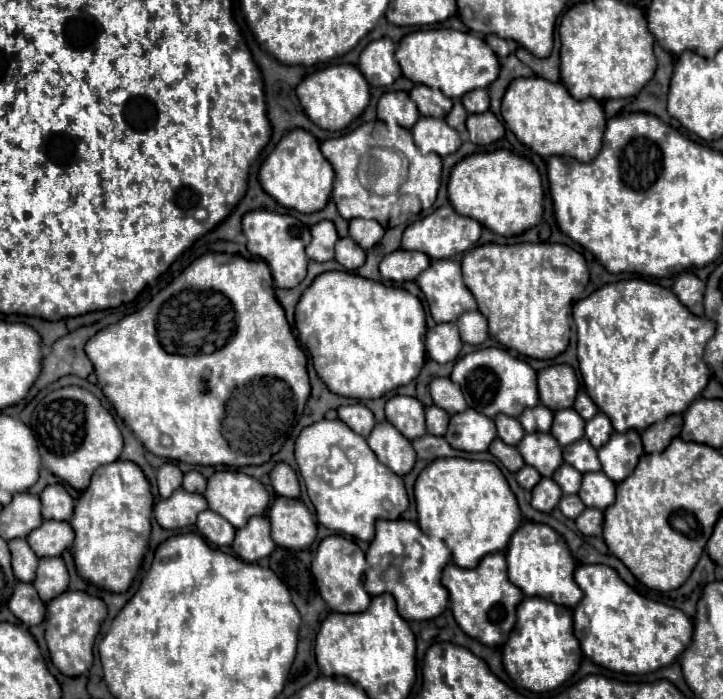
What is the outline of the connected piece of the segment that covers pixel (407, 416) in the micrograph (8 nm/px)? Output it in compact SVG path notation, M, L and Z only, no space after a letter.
M393 396L385 404L385 416L389 424L395 424L407 440L415 440L427 434L425 430L425 408L417 398Z

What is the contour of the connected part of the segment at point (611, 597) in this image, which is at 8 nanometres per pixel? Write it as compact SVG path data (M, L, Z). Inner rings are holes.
M583 564L575 570L575 582L583 590L583 600L573 610L575 636L581 642L583 654L589 660L593 660L595 664L599 664L611 672L649 674L663 666L669 666L677 656L683 654L683 648L687 648L687 644L691 644L693 622L689 616L685 616L679 608L643 598L631 586L627 586L613 568L603 566L603 564Z

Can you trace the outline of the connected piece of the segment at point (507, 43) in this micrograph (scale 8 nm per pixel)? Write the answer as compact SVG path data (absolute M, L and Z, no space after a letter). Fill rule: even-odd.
M485 36L483 38L487 46L491 46L491 50L497 54L497 58L507 58L509 54L513 54L517 50L517 44L513 40L503 40L499 36Z

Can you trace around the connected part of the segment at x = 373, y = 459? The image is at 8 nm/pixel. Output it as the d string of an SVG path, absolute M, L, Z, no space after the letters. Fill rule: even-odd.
M321 420L307 426L295 442L295 460L315 506L317 520L329 530L371 542L377 520L397 520L409 506L403 478L379 464L377 456L367 446L367 440L341 420ZM349 479L350 482L341 482Z

